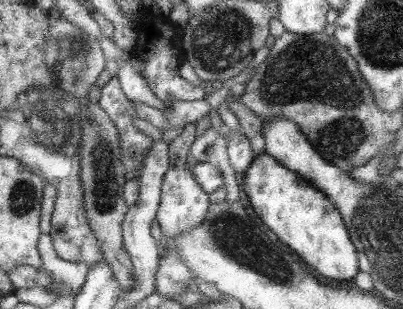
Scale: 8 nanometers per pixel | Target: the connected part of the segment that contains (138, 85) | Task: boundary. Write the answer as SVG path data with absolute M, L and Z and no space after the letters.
M119 60L120 70L116 73L116 77L120 80L120 89L128 100L134 102L142 102L146 105L162 110L168 114L169 109L165 103L158 99L153 91L147 86L147 81L142 74L136 72L136 68L132 66L131 60Z

